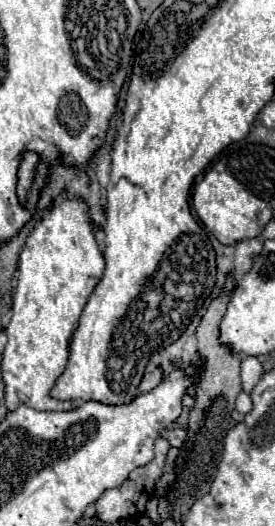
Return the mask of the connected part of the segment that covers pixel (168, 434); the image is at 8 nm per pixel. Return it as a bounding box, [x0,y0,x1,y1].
[162,427,186,447]

